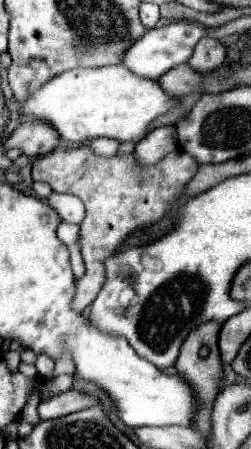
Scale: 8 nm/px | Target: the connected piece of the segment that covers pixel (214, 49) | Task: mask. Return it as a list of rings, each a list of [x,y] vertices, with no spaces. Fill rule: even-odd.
[[[202,37],[188,61],[188,65],[192,69],[196,69],[198,73],[212,73],[222,69],[224,65],[224,57],[226,57],[226,47],[220,45],[216,39],[210,37]]]

